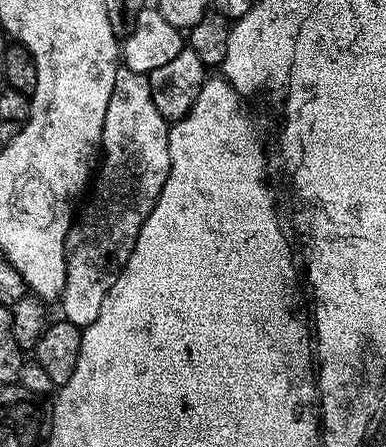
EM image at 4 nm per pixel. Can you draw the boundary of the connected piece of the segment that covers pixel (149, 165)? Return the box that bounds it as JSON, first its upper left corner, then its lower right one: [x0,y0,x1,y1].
[58,71,170,328]

